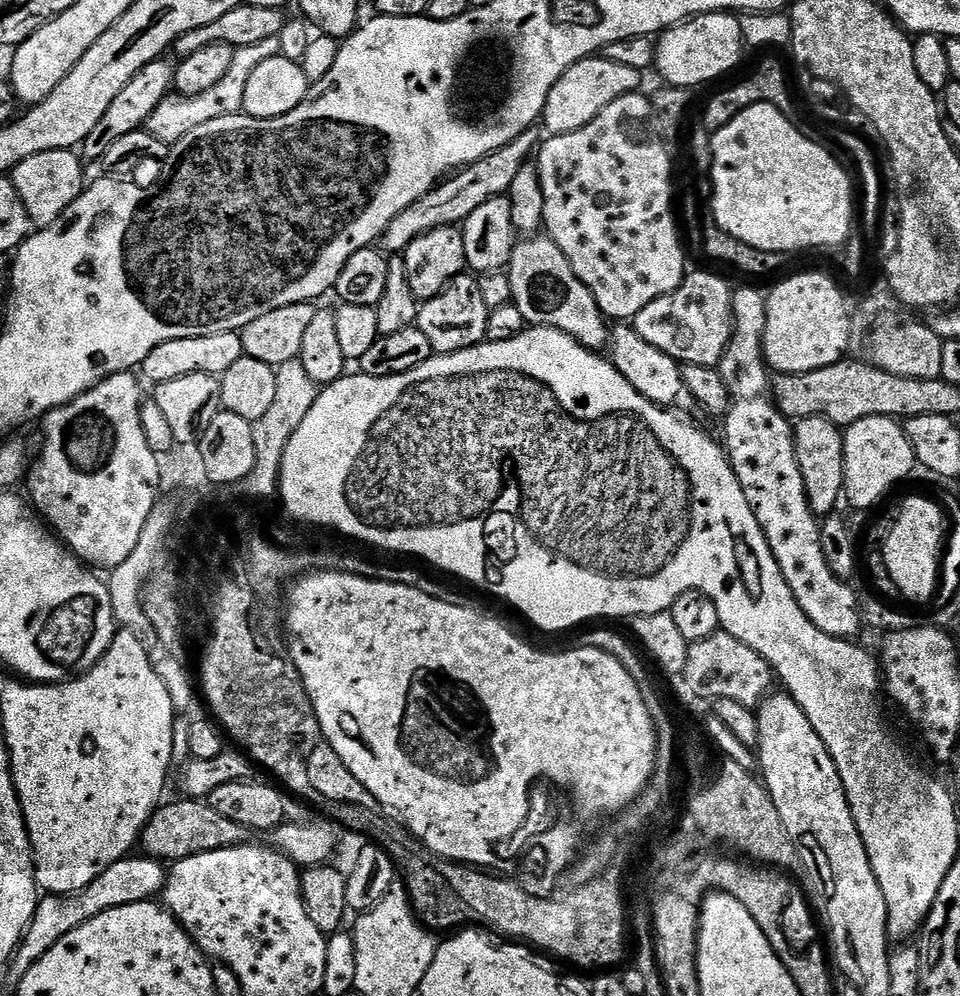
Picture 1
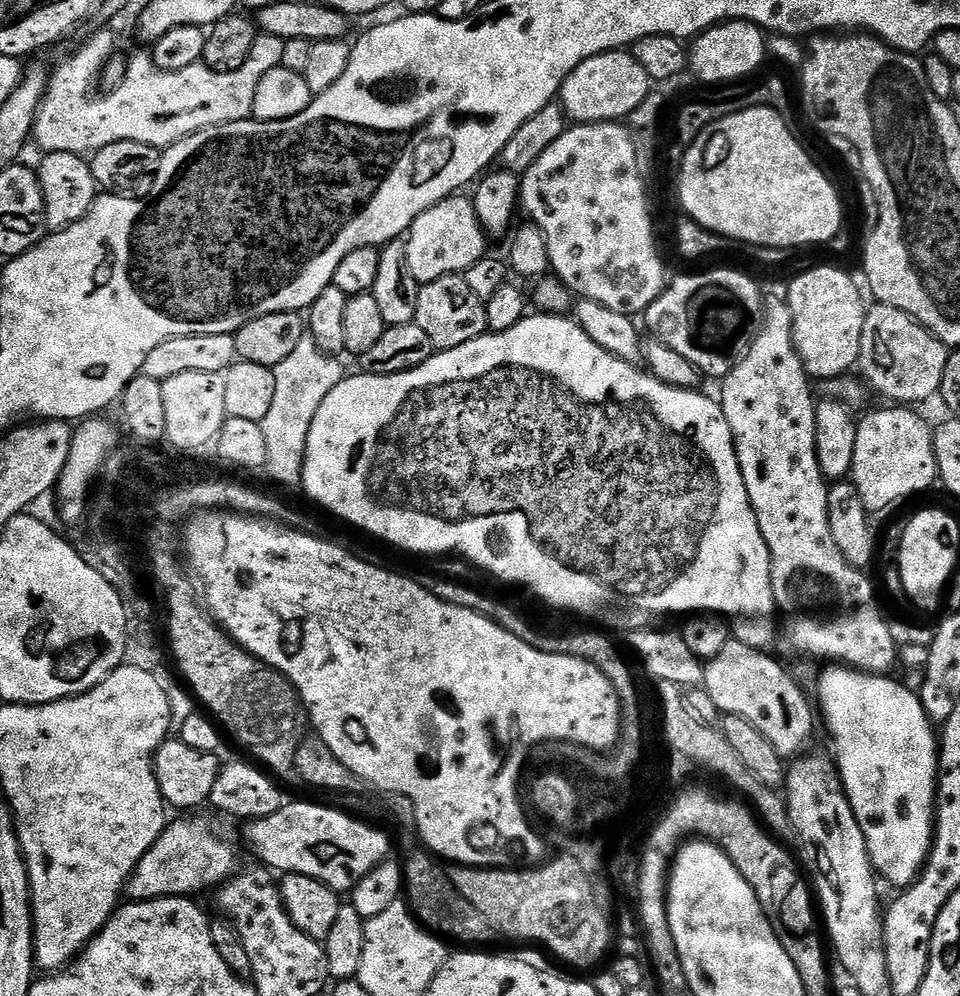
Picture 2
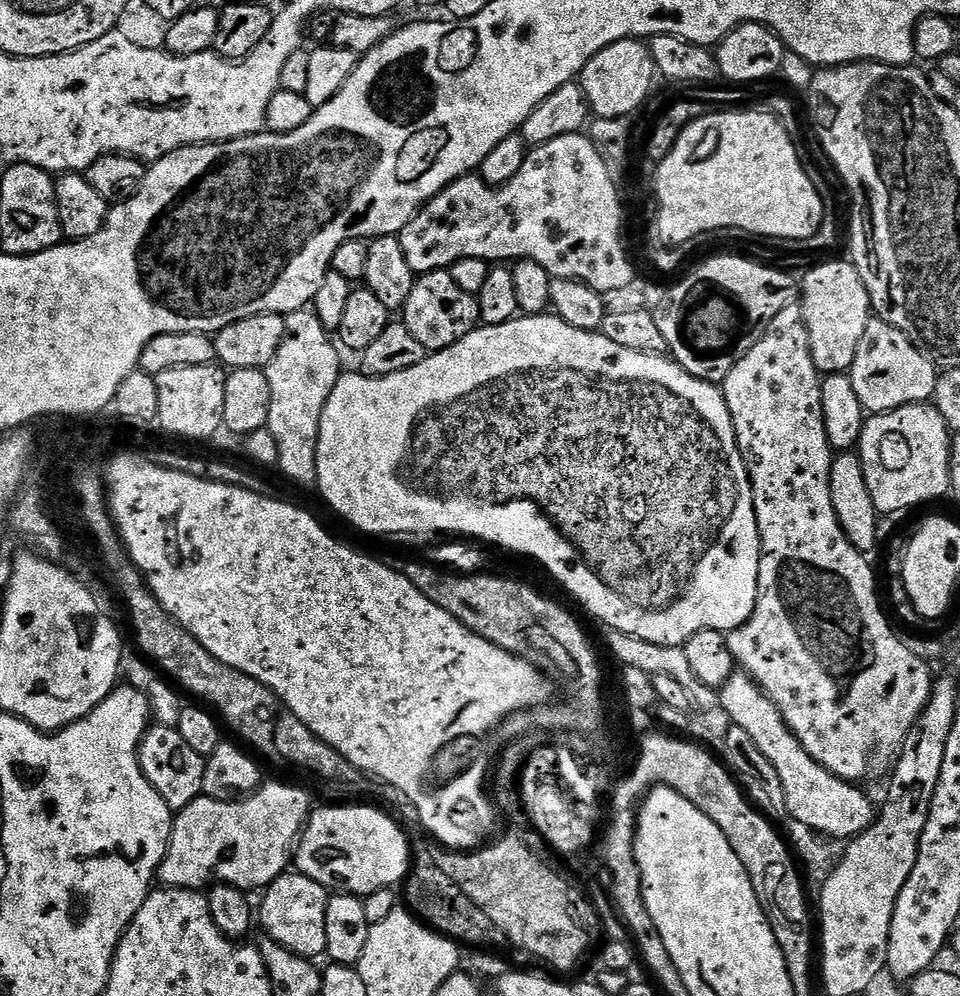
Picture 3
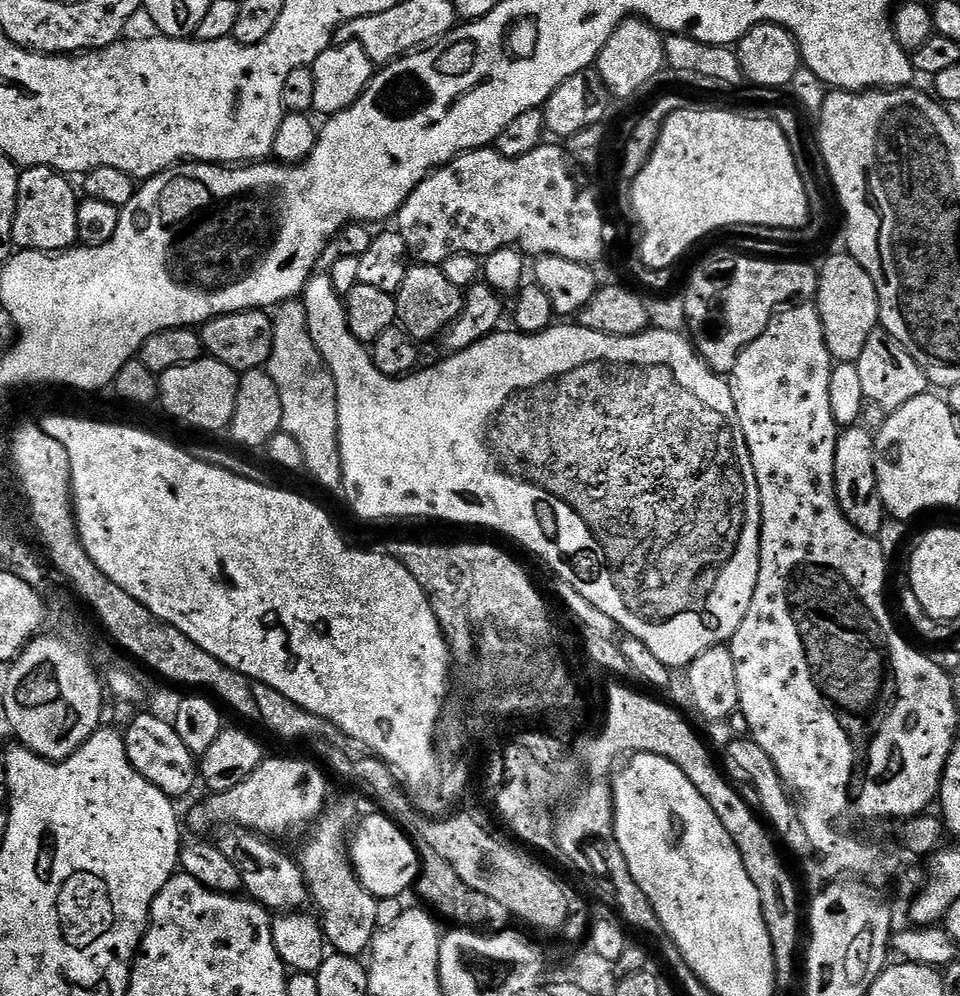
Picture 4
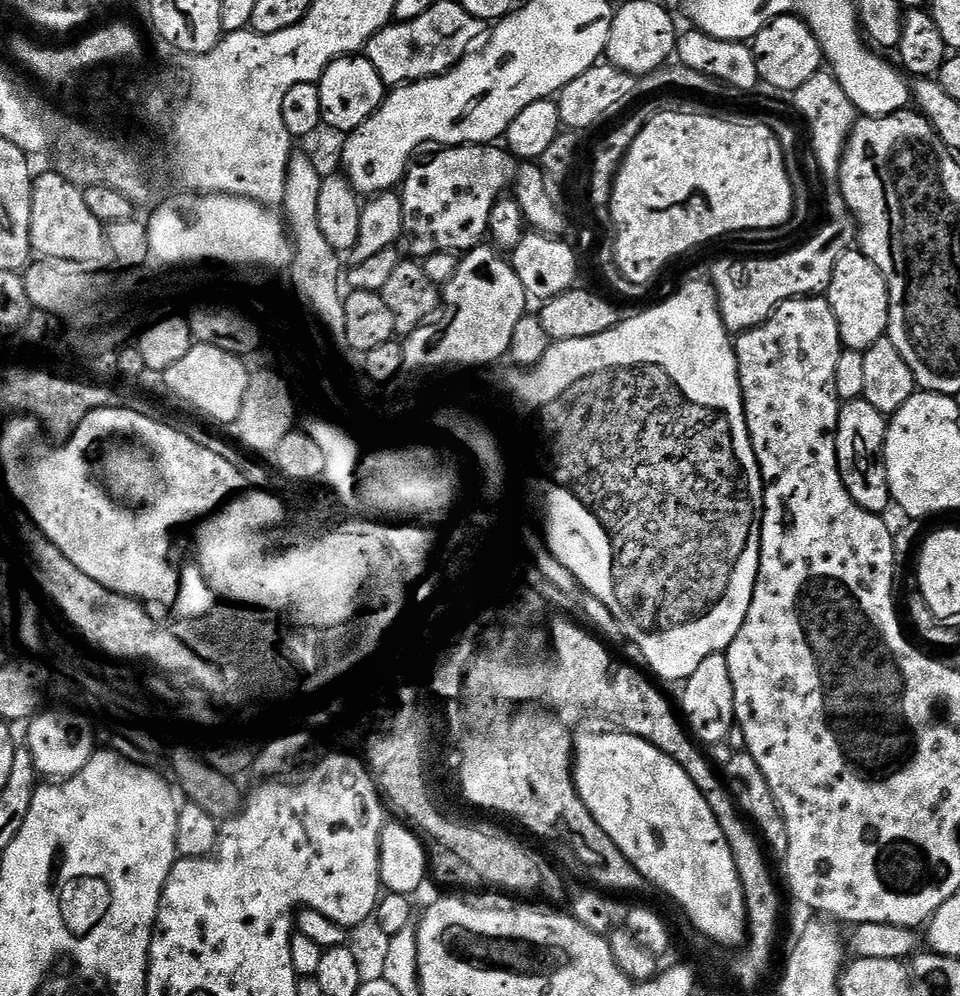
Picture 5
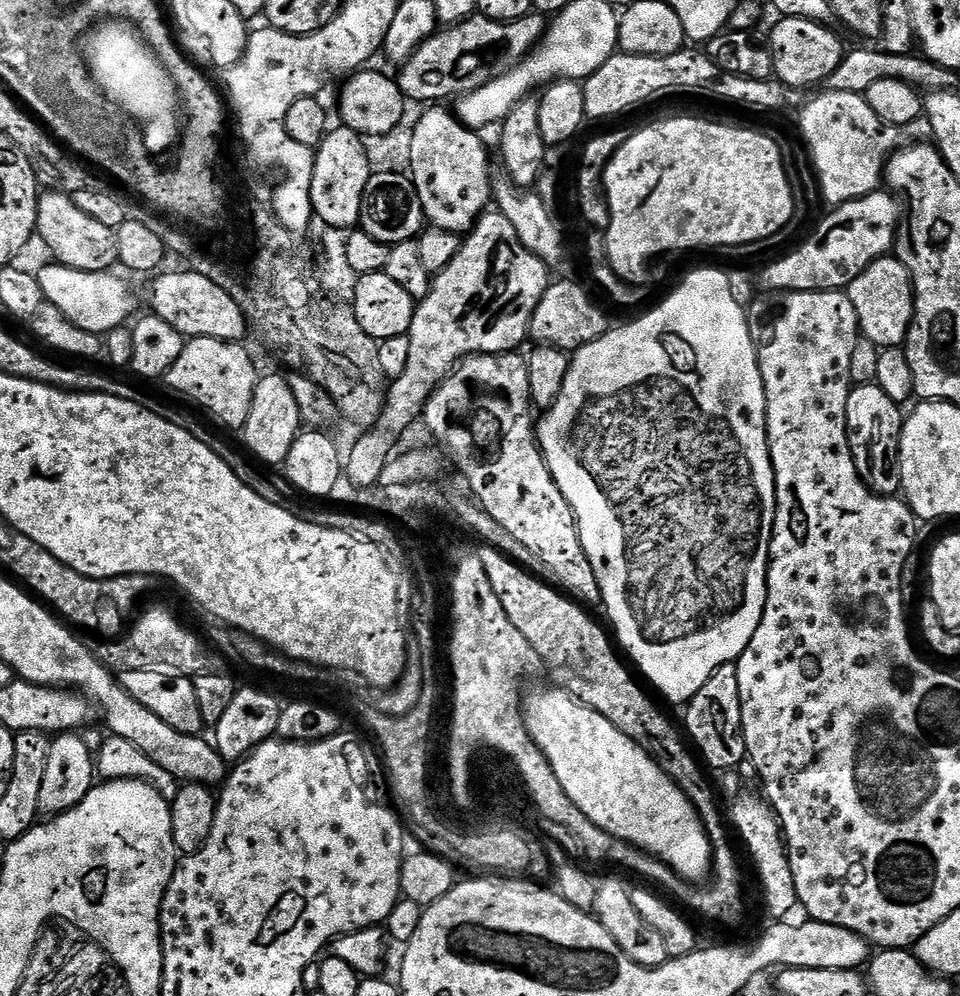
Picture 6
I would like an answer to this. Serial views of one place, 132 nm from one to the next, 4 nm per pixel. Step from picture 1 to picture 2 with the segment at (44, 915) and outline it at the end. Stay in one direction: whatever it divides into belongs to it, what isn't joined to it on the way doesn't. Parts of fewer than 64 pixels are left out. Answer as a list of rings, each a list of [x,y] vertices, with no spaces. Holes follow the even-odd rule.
[[[188,818],[174,823],[171,821],[132,872],[126,885],[126,894],[134,902],[160,900],[162,897],[196,896],[196,893],[206,888],[215,889],[230,880],[237,871],[235,868],[236,852],[233,846],[218,835],[217,828],[210,821],[204,818]]]

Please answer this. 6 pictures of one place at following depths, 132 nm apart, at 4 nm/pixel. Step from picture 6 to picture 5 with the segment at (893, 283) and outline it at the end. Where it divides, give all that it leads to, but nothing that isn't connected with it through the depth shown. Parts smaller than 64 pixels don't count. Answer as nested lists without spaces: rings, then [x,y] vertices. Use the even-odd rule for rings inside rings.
[[[850,250],[842,254],[838,266],[834,268],[832,281],[826,289],[826,298],[834,318],[838,318],[840,343],[845,349],[854,352],[865,352],[874,342],[885,339],[890,318],[890,294],[886,278],[859,250]]]

